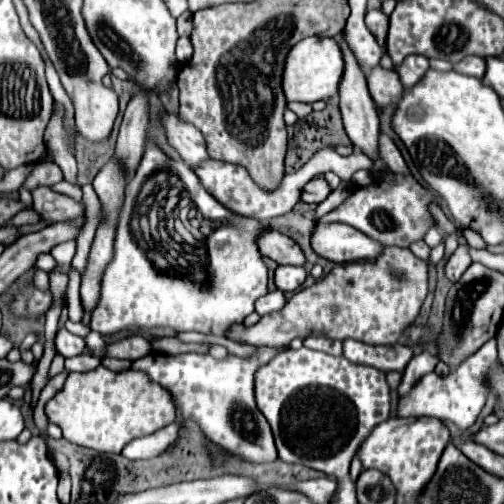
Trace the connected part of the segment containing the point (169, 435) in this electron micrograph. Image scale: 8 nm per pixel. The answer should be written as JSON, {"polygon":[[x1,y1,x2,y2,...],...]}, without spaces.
{"polygon":[[178,422,158,430,154,434,148,434,148,436,142,436,142,438,134,438,132,442,128,442,124,446,122,456,130,458,130,460,154,458,154,456,162,454,176,440,176,434,178,434]]}

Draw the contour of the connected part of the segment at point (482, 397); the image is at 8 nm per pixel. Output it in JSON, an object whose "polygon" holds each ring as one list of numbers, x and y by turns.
{"polygon":[[492,338,448,376,438,376,436,372,422,376,420,382,412,388,412,392,400,398,398,416,432,416,442,422,446,420,452,422,458,430,468,430,484,408,488,390,482,386,484,384,482,378,488,372,486,368,490,368,496,360,498,360,498,350,496,350,496,340]]}

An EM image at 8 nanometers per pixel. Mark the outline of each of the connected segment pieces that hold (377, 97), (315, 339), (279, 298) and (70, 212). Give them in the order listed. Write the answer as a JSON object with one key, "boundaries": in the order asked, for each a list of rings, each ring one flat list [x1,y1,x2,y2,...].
{"boundaries":[[[376,66,368,74,368,88,370,88,374,102,380,108,396,104,402,98,402,94,406,92,404,84,400,82,400,76,394,70,384,70,382,66]],[[308,336,304,340,304,346,312,348,312,350,326,352,326,354,332,354,332,356,340,356,342,354,342,342,326,338,326,336]],[[280,290,268,292,266,296,262,296,262,298,256,300,256,312,258,312,260,316,266,316,266,314,272,314,272,312,278,312,278,310,282,310,284,302,286,302,286,300,284,300,284,294,282,294]],[[44,186,34,188,32,198,34,198,34,210,46,222,56,224,56,222,74,220,76,216,84,216,84,202,74,200,72,196,66,194,58,194,50,188]]]}

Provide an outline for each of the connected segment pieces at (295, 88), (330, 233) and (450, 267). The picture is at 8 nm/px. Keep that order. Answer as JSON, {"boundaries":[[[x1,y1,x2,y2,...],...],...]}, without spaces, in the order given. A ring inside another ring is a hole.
{"boundaries":[[[306,38,298,42,292,50,290,56,286,58,284,66,284,94,286,100,292,102,318,102,318,100,330,100,332,96,338,94,340,82,342,82,342,72,344,72,344,54,334,38]],[[316,224,312,248,336,264,376,260,384,250,382,244,346,224]],[[458,246,456,252,450,256,450,260,446,262,446,268,444,268,444,276,450,280,450,282,458,282,460,276,466,272,466,268,472,264,470,256,468,256,468,248,466,246]]]}

